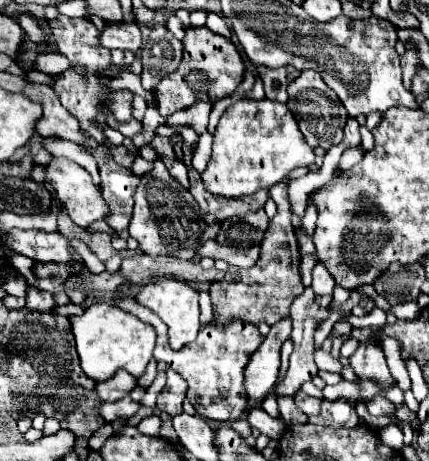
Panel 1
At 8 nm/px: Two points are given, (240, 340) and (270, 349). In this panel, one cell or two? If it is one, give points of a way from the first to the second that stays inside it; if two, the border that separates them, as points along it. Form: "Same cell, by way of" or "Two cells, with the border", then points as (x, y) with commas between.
Two cells, with the border (251, 406), (244, 383), (244, 369), (250, 357), (264, 342), (265, 337)

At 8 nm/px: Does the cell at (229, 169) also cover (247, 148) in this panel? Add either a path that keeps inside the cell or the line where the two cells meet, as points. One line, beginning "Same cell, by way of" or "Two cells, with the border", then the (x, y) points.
Same cell, by way of (236, 156)

